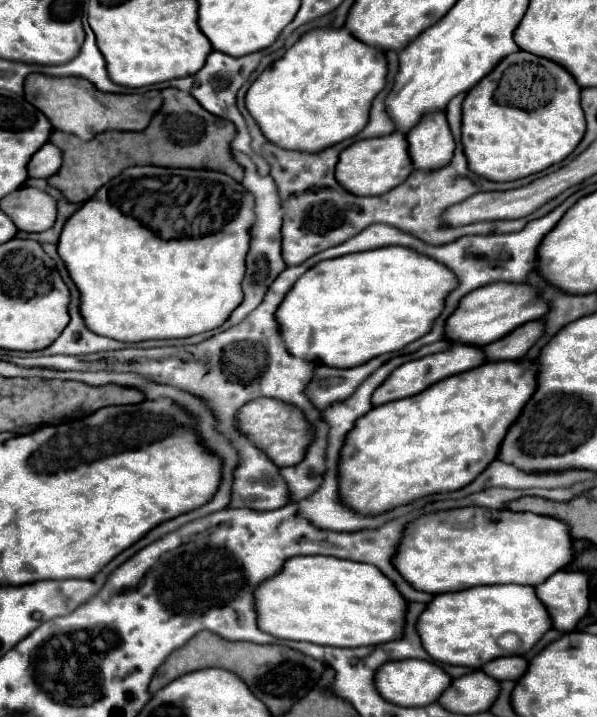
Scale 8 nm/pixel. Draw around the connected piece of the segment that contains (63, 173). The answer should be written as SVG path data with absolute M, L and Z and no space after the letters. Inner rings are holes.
M166 88L162 90L164 104L160 112L152 118L150 126L142 132L118 132L118 130L106 130L92 140L80 140L74 134L64 134L60 130L54 130L50 134L50 142L62 148L64 152L64 164L60 172L48 178L52 186L56 186L70 202L80 204L84 200L90 200L96 192L96 188L102 188L110 178L118 176L128 166L164 166L164 168L212 168L218 172L228 172L232 178L242 180L244 168L234 160L232 156L232 140L236 136L236 126L232 126L230 120L222 120L210 112L204 112L204 108L198 104L192 94ZM86 162L86 186L84 186L84 166ZM86 188L86 196L84 196Z

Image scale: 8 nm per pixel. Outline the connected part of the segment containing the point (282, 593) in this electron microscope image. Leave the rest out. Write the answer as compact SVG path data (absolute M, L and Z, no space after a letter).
M328 556L288 558L278 574L258 584L254 598L262 632L284 640L340 648L372 646L400 638L406 614L406 600L376 566Z

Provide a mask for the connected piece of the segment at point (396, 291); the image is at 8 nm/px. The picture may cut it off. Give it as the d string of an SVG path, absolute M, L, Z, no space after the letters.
M384 246L318 262L298 278L276 318L294 356L352 368L428 334L456 282L456 274L434 258L406 246Z

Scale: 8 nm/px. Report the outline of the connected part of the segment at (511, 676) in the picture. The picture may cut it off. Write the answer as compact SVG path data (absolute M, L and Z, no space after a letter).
M500 656L484 664L484 672L494 680L518 680L528 668L528 662L522 656Z

